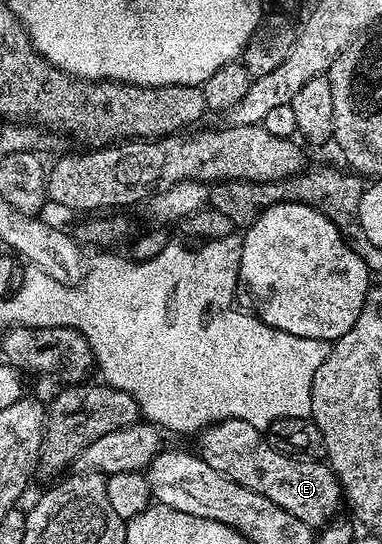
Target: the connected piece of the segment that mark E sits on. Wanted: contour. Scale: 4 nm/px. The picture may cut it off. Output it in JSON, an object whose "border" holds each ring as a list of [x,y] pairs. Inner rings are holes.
{"border":[[[241,419],[208,425],[198,434],[197,440],[198,457],[209,463],[209,467],[227,476],[233,483],[271,499],[289,515],[297,515],[301,523],[322,527],[336,520],[339,501],[341,505],[339,478],[322,460],[309,461],[306,457],[290,457],[277,451],[261,430]]]}

